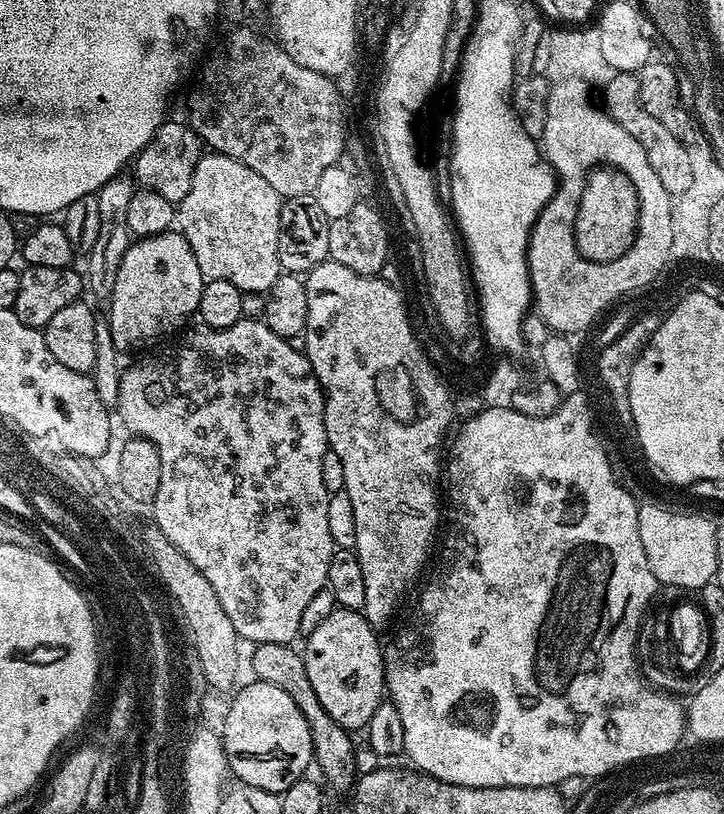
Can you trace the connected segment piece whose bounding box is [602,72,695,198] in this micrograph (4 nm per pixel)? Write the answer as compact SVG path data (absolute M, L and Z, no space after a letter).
M612 72L604 82L604 111L611 120L618 122L618 126L622 126L622 130L626 130L626 134L630 134L630 138L634 138L634 142L638 142L638 146L642 146L642 150L646 150L646 159L654 174L658 174L658 182L662 182L669 196L677 198L689 189L694 178L695 168L690 162L689 145L670 134L670 130L666 130L666 126L662 126L653 113L649 114L646 106L642 106L635 72Z

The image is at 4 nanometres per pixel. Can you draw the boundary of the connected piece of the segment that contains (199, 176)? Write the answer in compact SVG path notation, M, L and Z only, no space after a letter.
M219 154L201 155L194 170L194 182L190 194L178 205L178 228L184 233L194 258L198 258L198 270L202 270L205 281L225 280L234 282L241 292L267 293L282 274L278 258L278 226L280 225L280 206L282 197L274 190L262 174L254 174L250 166L241 160Z

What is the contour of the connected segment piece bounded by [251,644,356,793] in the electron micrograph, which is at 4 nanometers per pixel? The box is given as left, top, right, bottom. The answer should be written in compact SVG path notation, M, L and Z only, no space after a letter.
M257 644L252 652L252 672L256 680L266 682L270 686L278 686L278 690L286 690L294 701L294 706L302 710L302 718L306 718L306 726L312 739L313 761L319 766L329 786L347 793L355 783L354 758L356 752L352 749L349 729L343 728L330 714L326 714L326 706L318 702L318 694L314 694L314 686L310 686L310 678L306 678L306 666L303 655L295 652L292 644Z

